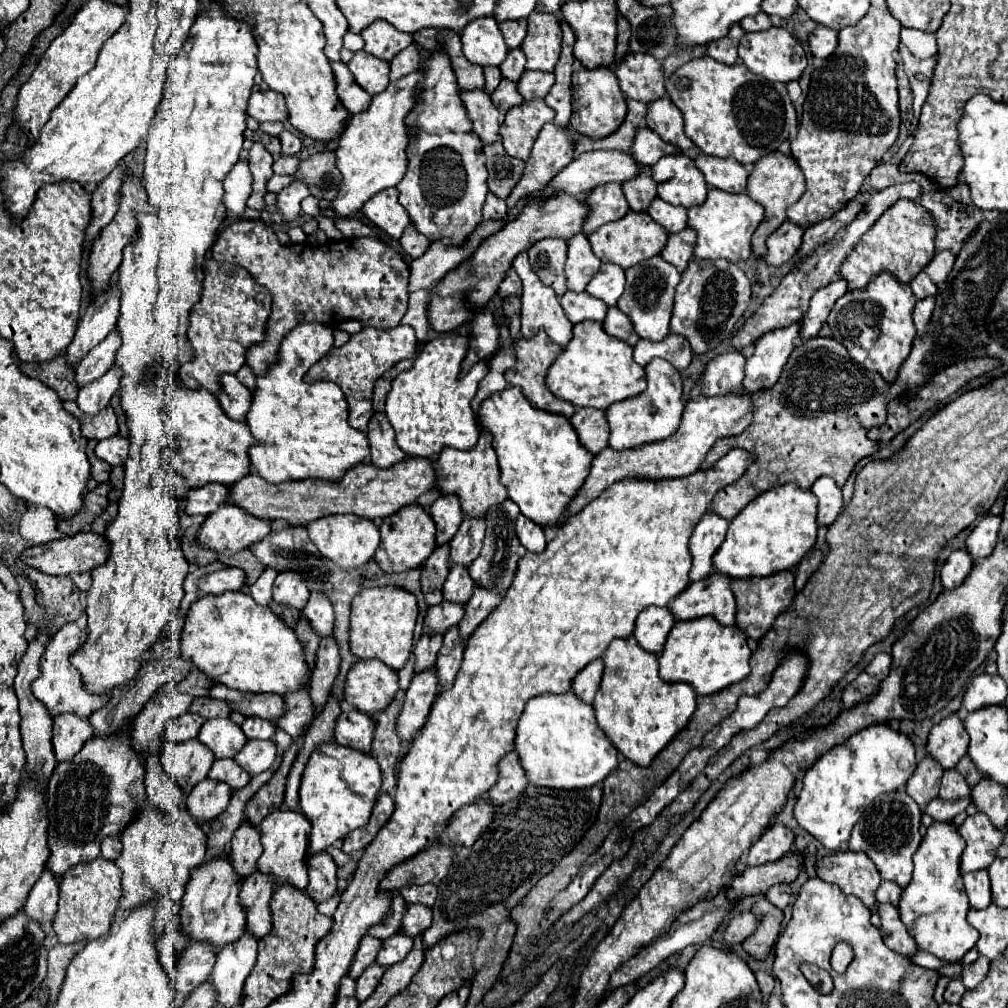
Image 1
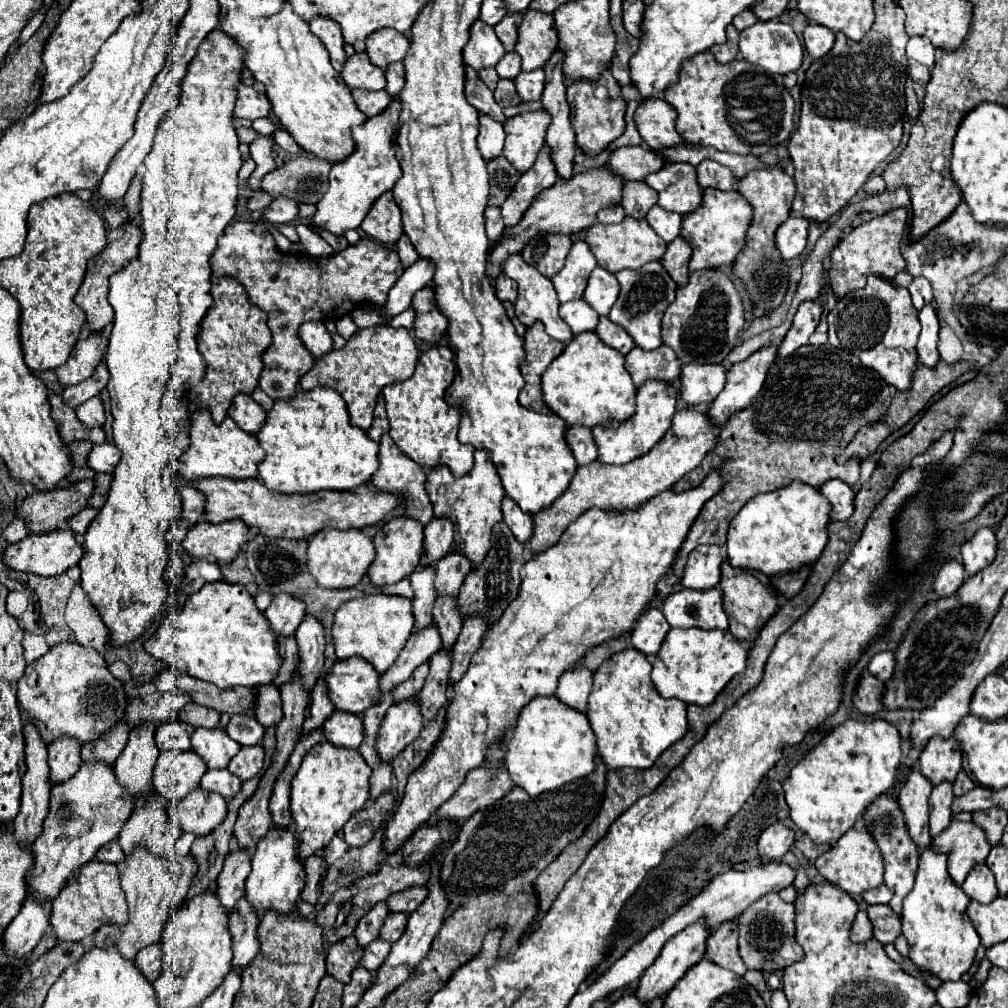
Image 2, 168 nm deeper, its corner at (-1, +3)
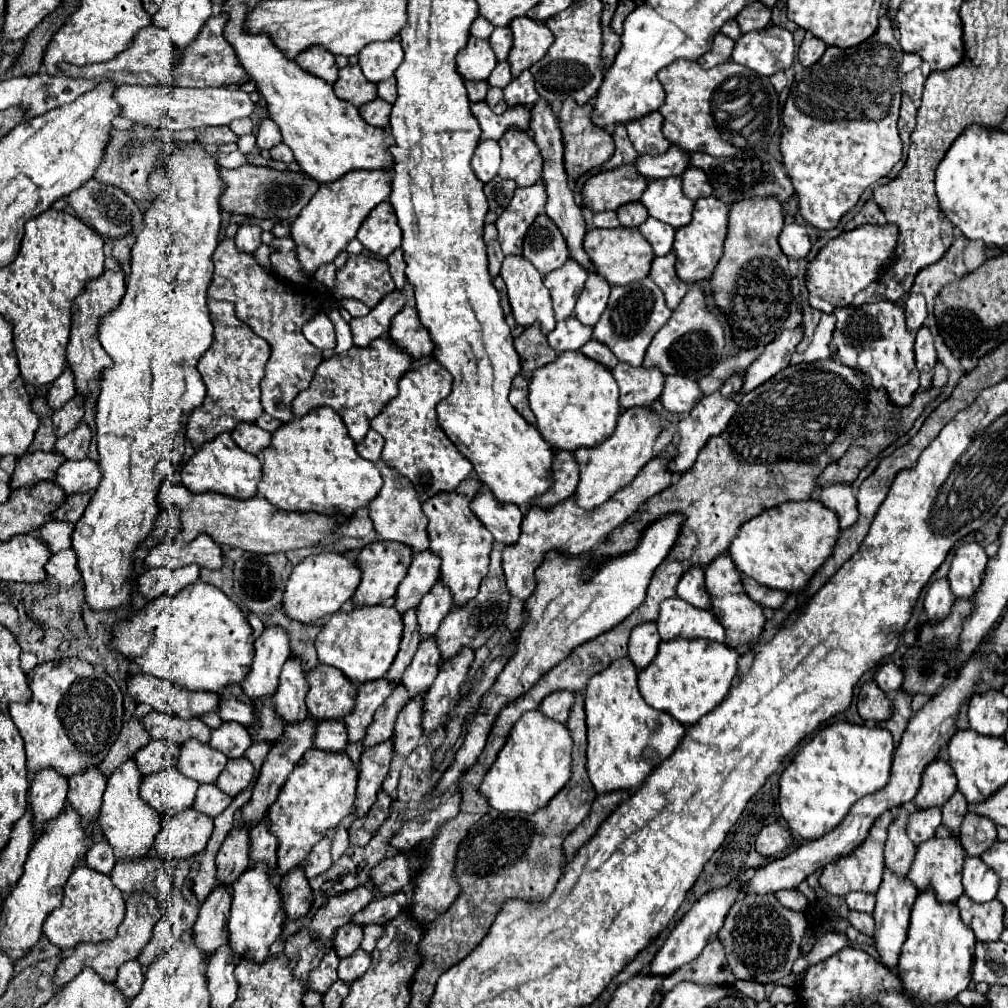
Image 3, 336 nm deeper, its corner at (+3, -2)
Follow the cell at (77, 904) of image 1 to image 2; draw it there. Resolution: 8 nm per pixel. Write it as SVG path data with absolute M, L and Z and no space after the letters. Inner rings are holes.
M113 840L97 852L95 860L81 866L81 872L77 878L71 878L67 882L61 894L53 900L53 910L51 910L51 926L55 930L57 940L79 942L91 936L103 924L125 924L127 922L127 902L125 902L125 894L119 884L119 870L115 866L115 864L121 864L123 860L125 860L125 854L121 854L117 840Z

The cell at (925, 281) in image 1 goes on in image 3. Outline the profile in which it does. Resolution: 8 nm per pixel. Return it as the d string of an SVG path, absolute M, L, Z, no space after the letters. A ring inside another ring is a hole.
M911 293L905 301L905 315L907 315L907 327L909 331L917 331L925 317L927 317L927 305L925 305L925 297L923 295L917 295L917 293Z

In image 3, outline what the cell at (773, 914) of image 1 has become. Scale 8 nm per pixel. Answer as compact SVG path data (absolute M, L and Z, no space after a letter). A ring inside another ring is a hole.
M745 895L739 897L729 909L725 923L719 931L719 941L725 945L729 967L737 979L757 983L777 983L791 975L795 959L801 955L801 941L807 927L807 917L801 911L783 907L771 895Z

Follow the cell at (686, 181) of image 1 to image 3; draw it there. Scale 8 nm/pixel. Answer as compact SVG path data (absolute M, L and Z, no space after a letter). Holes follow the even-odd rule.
M681 177L653 179L641 195L641 203L647 207L649 215L669 223L671 227L683 227L691 221L693 201L685 197L681 187Z

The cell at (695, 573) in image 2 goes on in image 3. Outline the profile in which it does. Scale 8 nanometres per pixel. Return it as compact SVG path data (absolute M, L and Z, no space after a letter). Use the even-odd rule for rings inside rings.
M689 567L679 585L677 585L677 597L681 597L687 603L693 603L695 607L703 607L709 609L709 593L705 591L705 575L703 575L703 567Z

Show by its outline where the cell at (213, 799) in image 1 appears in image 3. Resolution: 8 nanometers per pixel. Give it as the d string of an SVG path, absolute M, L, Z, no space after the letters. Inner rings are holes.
M193 807L161 821L161 829L155 837L155 849L171 859L187 859L205 849L209 835L213 833L213 819L193 811Z

